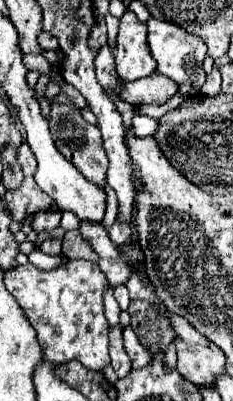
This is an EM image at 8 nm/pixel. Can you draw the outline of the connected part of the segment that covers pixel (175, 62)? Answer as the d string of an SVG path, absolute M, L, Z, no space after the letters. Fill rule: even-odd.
M149 18L147 20L147 40L149 40L149 48L153 58L157 60L157 72L165 74L169 78L173 78L177 84L185 84L185 82L193 82L197 78L197 74L201 72L201 64L203 58L207 54L207 46L201 38L189 34L185 28L171 24L171 22L161 22L157 18Z

